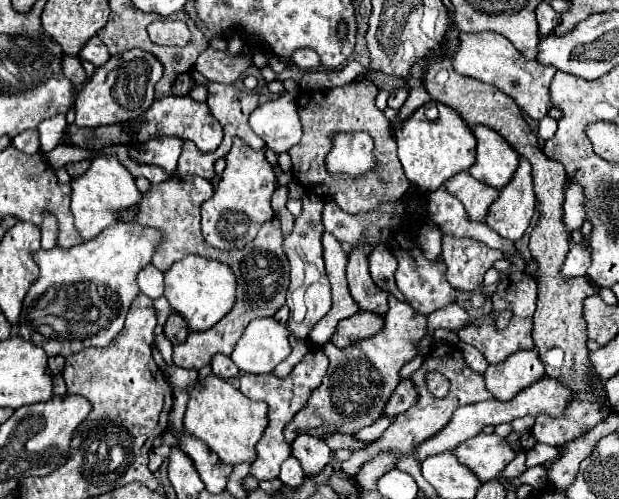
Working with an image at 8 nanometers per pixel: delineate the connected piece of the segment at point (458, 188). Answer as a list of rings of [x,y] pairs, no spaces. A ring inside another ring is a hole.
[[[459,172],[445,182],[447,192],[451,192],[459,202],[465,204],[465,210],[471,220],[483,220],[489,212],[489,206],[497,200],[497,190],[475,180],[469,172]]]

